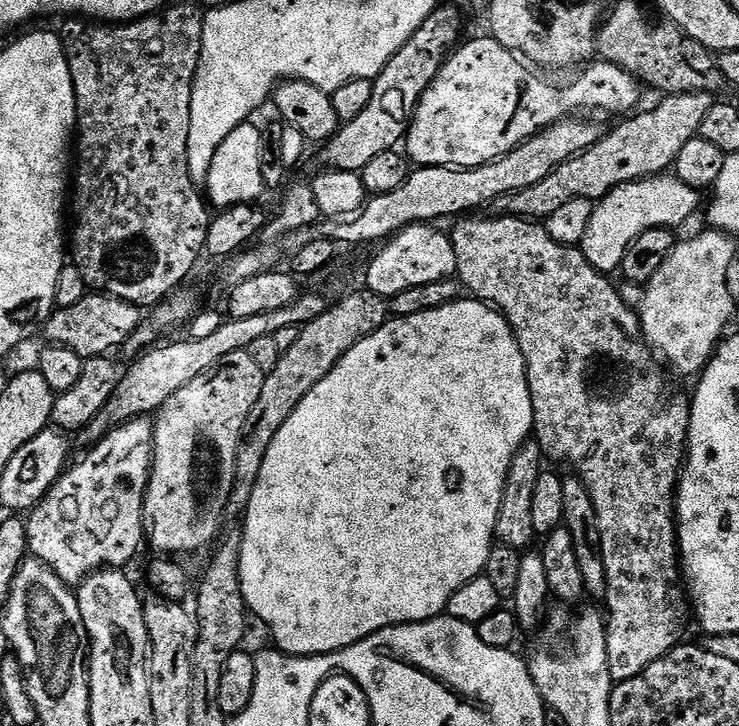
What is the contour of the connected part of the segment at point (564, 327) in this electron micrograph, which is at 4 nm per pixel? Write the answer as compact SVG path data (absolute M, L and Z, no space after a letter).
M496 216L491 218L492 220L472 220L476 218L460 218L455 221L456 229L450 232L450 239L454 246L454 254L456 255L456 276L458 277L461 285L465 289L468 288L473 297L477 300L484 301L485 304L496 309L508 324L512 328L512 332L516 336L518 346L522 350L524 355L524 365L528 371L528 385L530 386L530 398L532 399L532 405L534 406L534 440L535 443L540 445L540 449L543 450L545 457L549 461L557 460L560 464L569 464L571 471L575 475L580 477L580 481L586 486L586 490L590 490L590 498L594 498L594 510L598 510L598 526L600 527L600 533L602 534L602 554L604 555L604 565L606 566L606 584L608 590L606 593L606 601L608 600L608 612L606 611L606 627L608 629L608 637L606 638L606 654L608 655L608 665L610 666L610 674L612 675L613 681L619 682L621 680L629 680L634 678L638 674L642 674L642 670L646 670L654 662L658 662L667 653L671 652L673 648L677 647L685 639L684 627L687 626L688 620L690 624L690 597L686 591L685 585L682 583L682 572L678 567L678 545L676 543L676 485L680 482L680 469L684 467L684 457L686 455L686 449L688 447L688 427L690 426L690 420L692 418L692 406L689 397L684 396L672 396L667 400L664 397L664 376L660 373L661 365L654 359L654 353L651 348L648 347L644 332L640 329L640 317L637 309L631 308L626 302L622 302L620 297L620 289L614 283L611 284L609 277L605 273L598 271L594 266L590 266L590 262L586 259L583 251L579 247L569 246L567 244L559 244L554 242L554 238L550 238L547 227L543 223L533 222L530 220L522 220L519 216Z

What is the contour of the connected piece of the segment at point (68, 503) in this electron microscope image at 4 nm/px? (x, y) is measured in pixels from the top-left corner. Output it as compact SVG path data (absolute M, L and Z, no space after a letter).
M137 418L128 420L125 424L118 424L111 432L105 434L98 443L91 445L87 449L88 453L80 461L73 463L63 474L56 480L47 494L43 496L39 504L31 509L26 516L26 525L28 531L28 551L35 559L41 560L62 582L69 586L79 586L84 583L84 579L91 576L93 572L104 569L120 570L128 564L140 552L140 547L145 547L146 533L144 530L144 499L148 493L148 479L152 476L152 451L154 450L154 434L156 433L153 421L148 418Z

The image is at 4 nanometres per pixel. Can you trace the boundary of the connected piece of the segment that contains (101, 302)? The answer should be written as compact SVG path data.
M89 294L82 298L82 302L77 302L74 306L56 308L52 317L44 323L42 336L48 344L57 344L63 348L74 350L74 354L85 358L90 356L106 356L115 353L115 348L119 349L134 334L134 330L141 324L141 309L137 305L126 302L122 298L114 298L103 294Z

